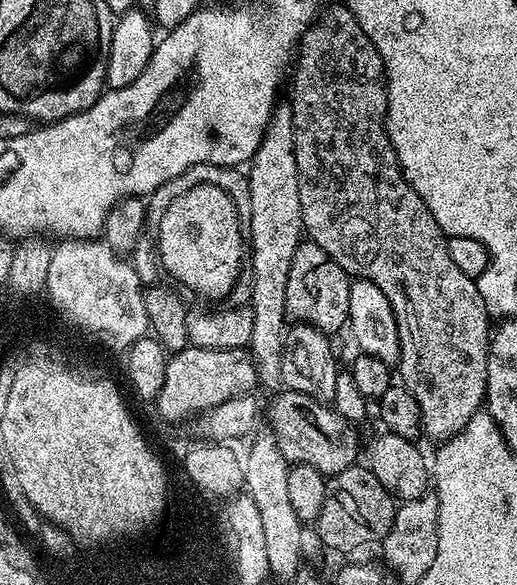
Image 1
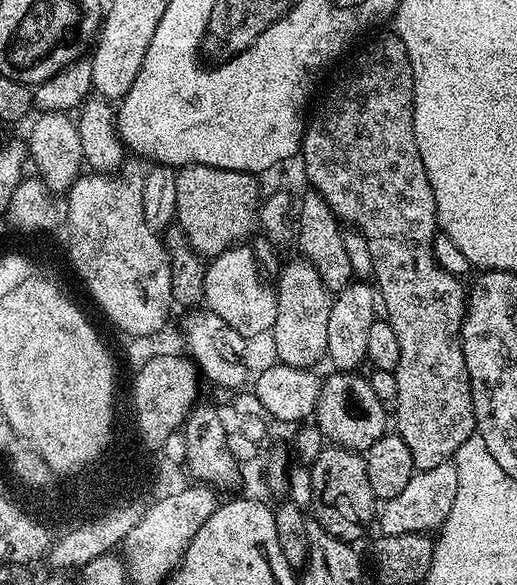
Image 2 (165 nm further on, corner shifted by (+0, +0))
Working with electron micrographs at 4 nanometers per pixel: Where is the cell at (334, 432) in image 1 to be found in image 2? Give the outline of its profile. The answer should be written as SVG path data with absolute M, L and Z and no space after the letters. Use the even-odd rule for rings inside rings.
M332 370L329 373L329 376L325 375L322 380L320 397L316 403L316 411L314 413L314 421L329 445L337 448L349 448L352 452L361 454L367 453L368 448L374 446L374 442L378 442L378 438L382 438L389 431L389 409L385 408L384 404L378 402L370 382L363 375L360 377L360 374L356 372L342 372L339 370Z

